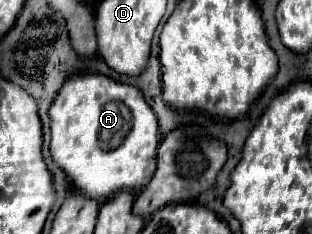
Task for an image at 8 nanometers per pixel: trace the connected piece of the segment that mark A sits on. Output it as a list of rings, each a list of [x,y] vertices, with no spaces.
[[[99,74],[71,76],[61,86],[55,102],[51,104],[49,116],[51,116],[51,142],[49,142],[51,158],[65,172],[71,186],[85,194],[87,198],[107,202],[107,198],[113,198],[121,190],[141,192],[153,178],[157,148],[161,140],[157,130],[157,116],[153,114],[143,94],[135,86],[125,86]]]

